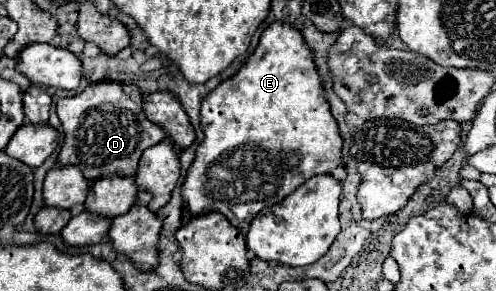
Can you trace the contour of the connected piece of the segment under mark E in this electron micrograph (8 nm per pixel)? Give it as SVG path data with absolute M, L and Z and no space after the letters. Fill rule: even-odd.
M273 22L261 34L259 46L255 54L247 58L245 66L233 78L221 82L211 94L207 94L201 106L201 128L205 140L199 144L197 156L181 186L183 202L193 216L219 212L237 228L249 224L261 210L279 204L311 176L329 174L341 162L343 140L339 136L337 122L331 116L311 50L303 42L301 34L285 22ZM235 152L243 152L239 168L231 164Z

